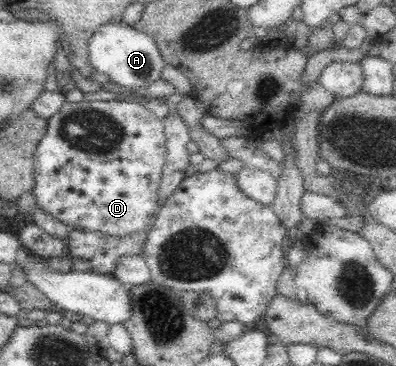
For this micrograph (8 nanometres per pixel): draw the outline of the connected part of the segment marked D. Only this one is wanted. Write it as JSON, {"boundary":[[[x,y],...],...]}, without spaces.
{"boundary":[[[78,101],[78,103],[65,102],[64,106],[52,115],[46,121],[46,133],[38,142],[37,149],[32,159],[32,175],[34,176],[34,194],[35,207],[52,215],[70,229],[78,228],[78,230],[92,230],[92,232],[100,232],[104,236],[118,237],[137,234],[142,230],[149,229],[154,225],[159,209],[162,203],[159,203],[159,185],[163,176],[163,167],[165,164],[165,129],[163,121],[160,120],[150,109],[141,103],[134,101]]]}

